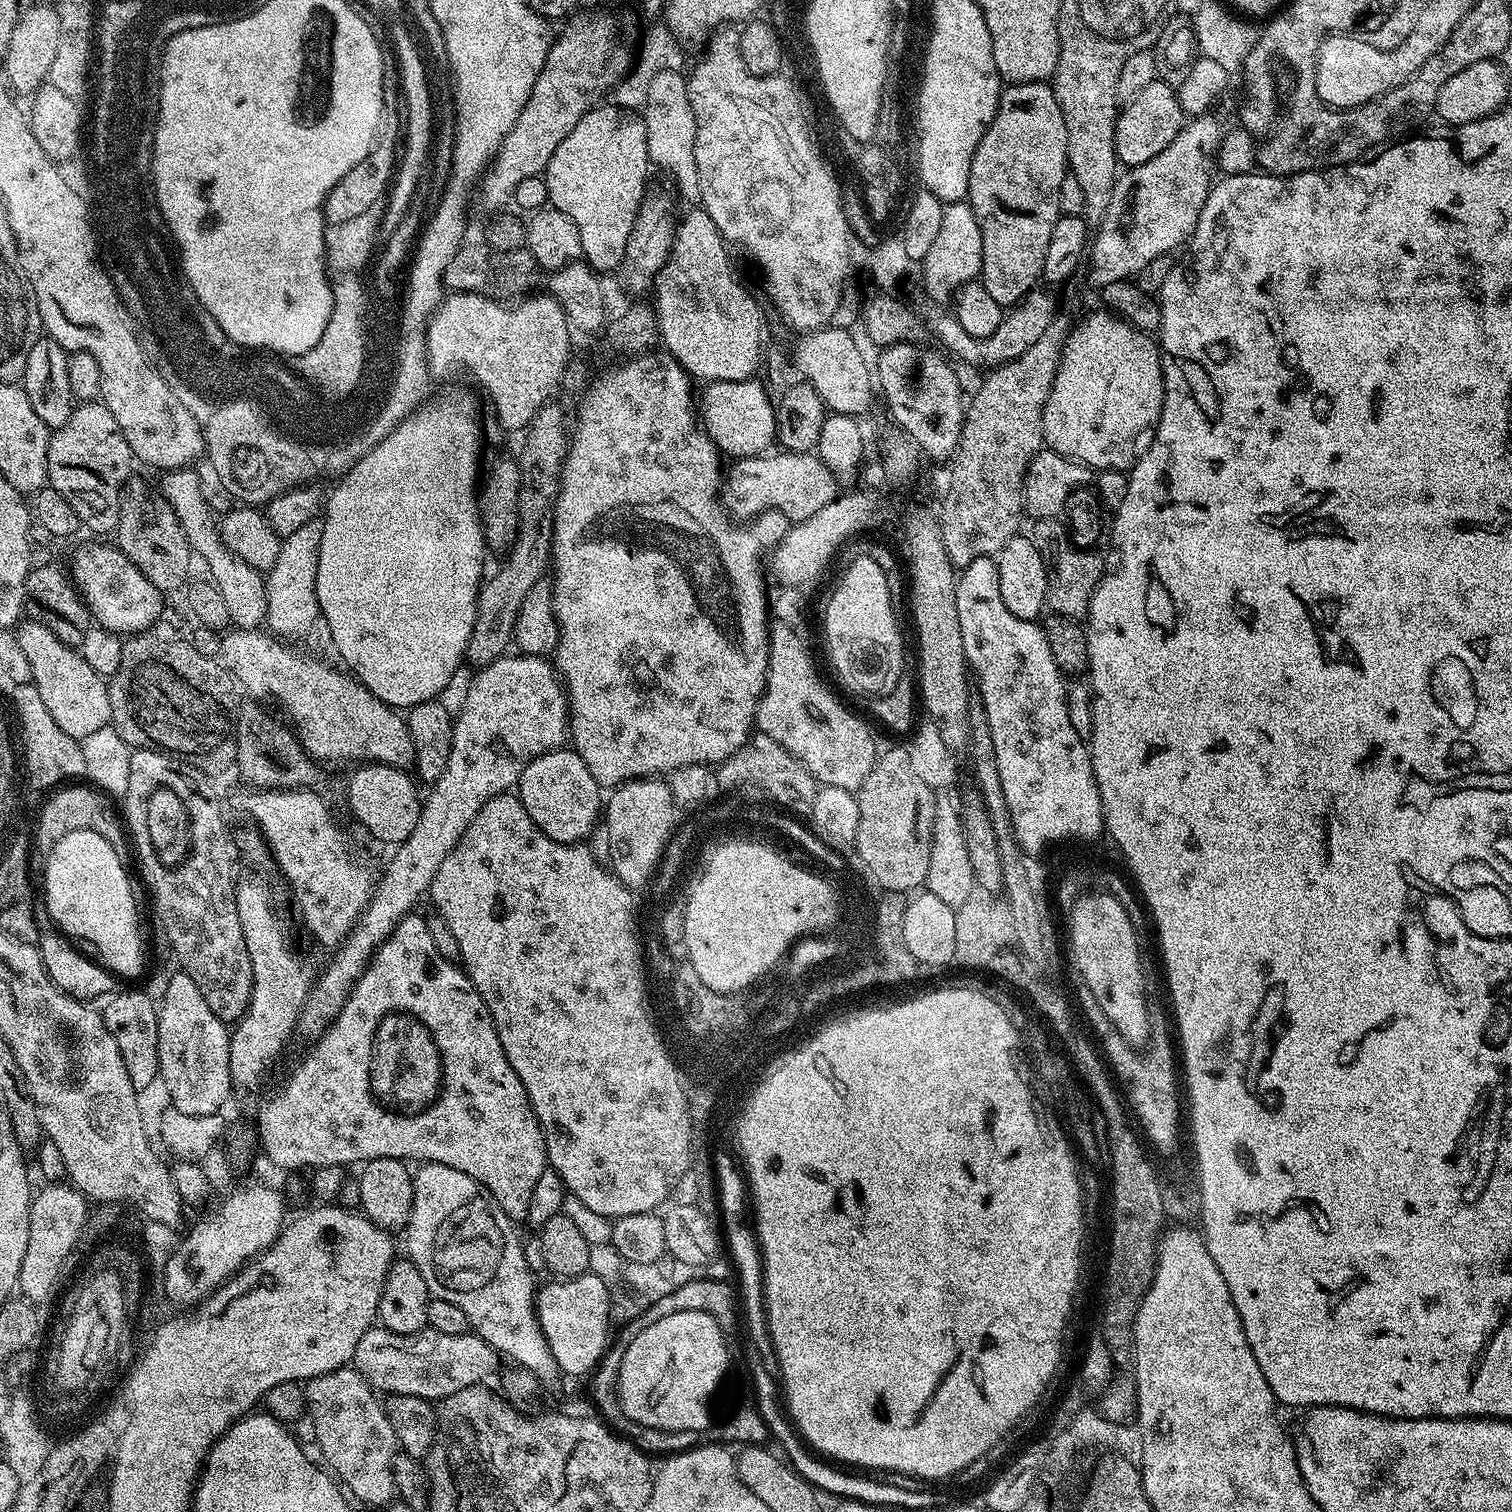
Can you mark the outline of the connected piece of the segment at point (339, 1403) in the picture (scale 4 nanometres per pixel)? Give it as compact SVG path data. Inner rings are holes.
M345 1366L307 1381L304 1396L320 1452L328 1459L327 1467L334 1473L335 1479L364 1504L387 1506L393 1503L397 1495L394 1465L398 1445L394 1426L390 1426L381 1397L372 1385L355 1367Z

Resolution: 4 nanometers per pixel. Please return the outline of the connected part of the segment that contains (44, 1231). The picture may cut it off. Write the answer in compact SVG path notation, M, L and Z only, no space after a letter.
M48 1182L43 1185L45 1188L35 1193L32 1197L32 1209L30 1210L30 1238L26 1242L26 1254L22 1258L22 1270L20 1271L23 1275L24 1287L28 1290L31 1296L44 1296L47 1295L48 1288L51 1287L52 1280L55 1280L56 1269L58 1269L61 1257L68 1252L69 1248L74 1248L74 1242L76 1240L76 1232L80 1229L80 1223L84 1217L84 1204L81 1204L82 1193L76 1188L72 1187L71 1183L68 1182Z

